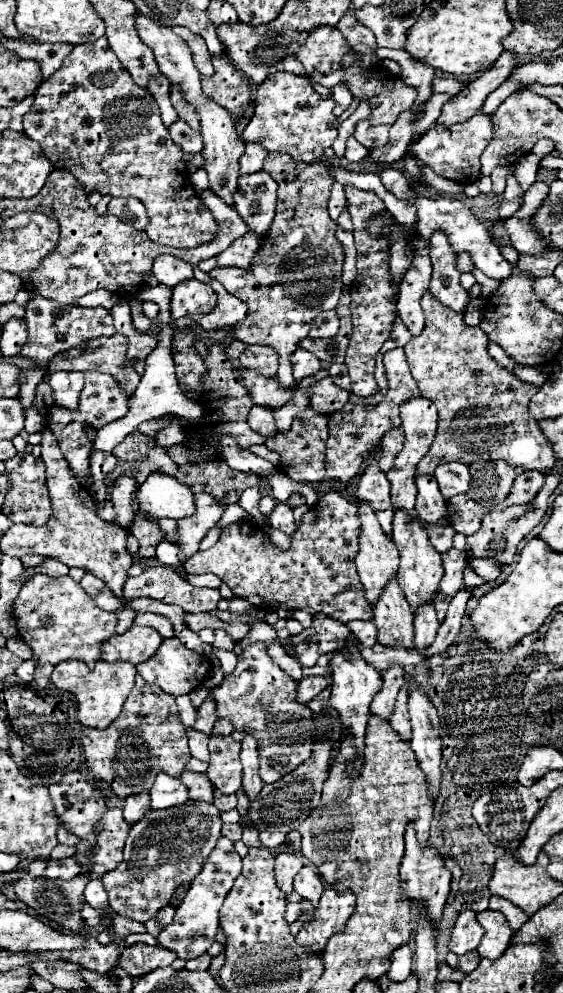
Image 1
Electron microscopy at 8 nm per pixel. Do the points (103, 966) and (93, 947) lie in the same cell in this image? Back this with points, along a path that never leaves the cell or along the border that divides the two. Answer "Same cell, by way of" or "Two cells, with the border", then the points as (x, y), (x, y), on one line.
Same cell, by way of (101, 962)

